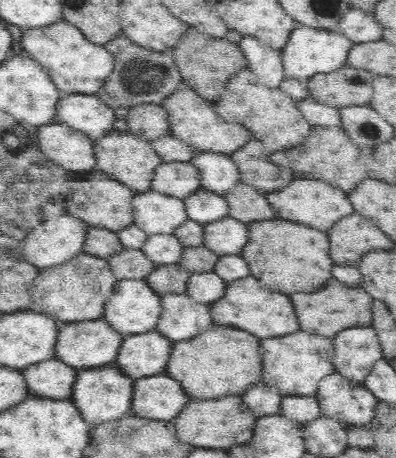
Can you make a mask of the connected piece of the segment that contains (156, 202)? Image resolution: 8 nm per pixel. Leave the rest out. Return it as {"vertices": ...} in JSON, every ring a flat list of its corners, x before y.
{"vertices":[[147,190,133,197,133,222,149,235,172,234,187,219,184,199]]}

